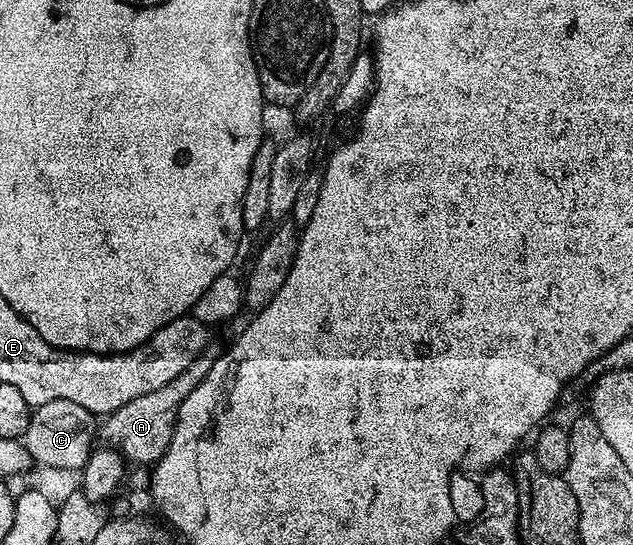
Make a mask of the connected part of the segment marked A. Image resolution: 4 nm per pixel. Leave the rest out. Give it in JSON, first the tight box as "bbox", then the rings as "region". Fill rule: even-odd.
{"bbox":[97,345,221,465],"region":[[[215,345],[208,346],[202,355],[198,355],[185,369],[185,373],[177,373],[169,385],[161,385],[161,389],[153,389],[153,393],[145,393],[145,397],[137,397],[129,401],[129,405],[121,405],[112,415],[106,416],[98,424],[97,435],[100,440],[104,439],[108,448],[114,449],[123,456],[128,464],[139,463],[135,465],[154,465],[159,462],[160,457],[169,449],[169,441],[173,437],[173,429],[177,421],[177,413],[181,409],[181,403],[193,389],[209,373],[209,369],[215,363],[221,354],[220,348]]]}

